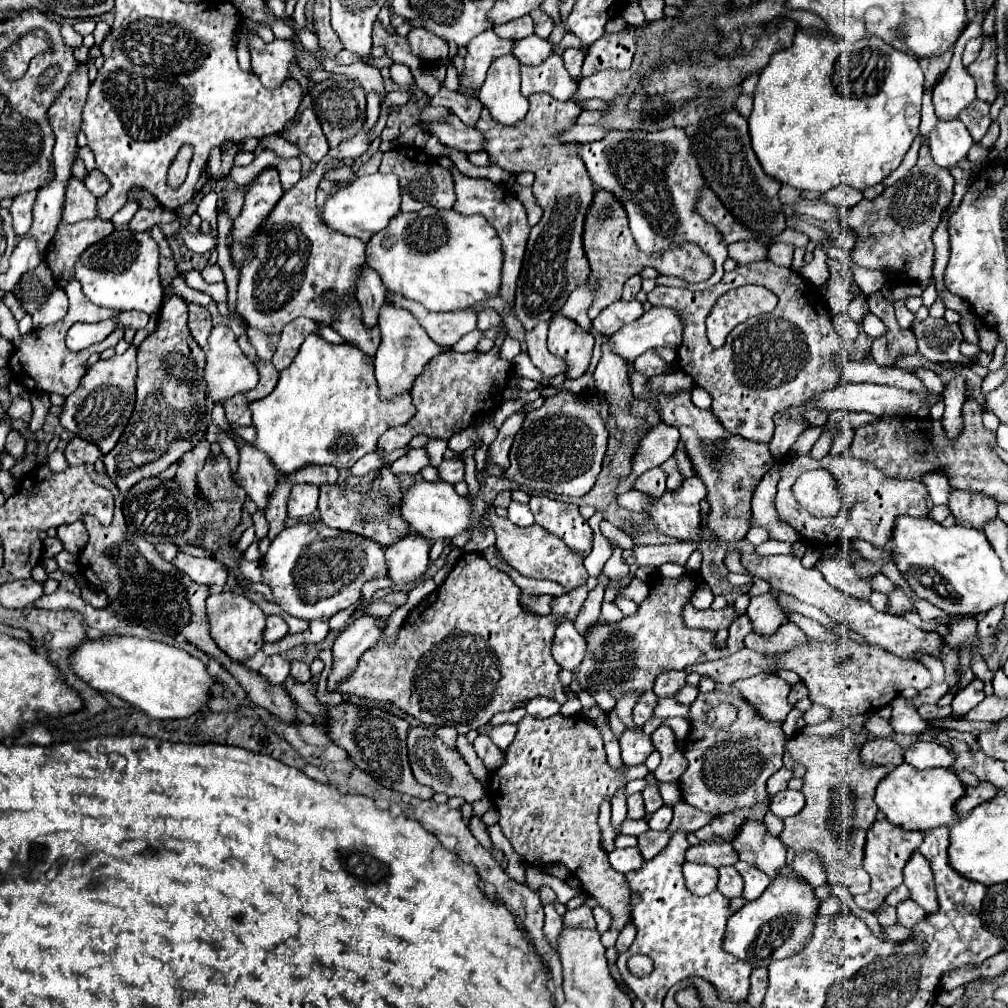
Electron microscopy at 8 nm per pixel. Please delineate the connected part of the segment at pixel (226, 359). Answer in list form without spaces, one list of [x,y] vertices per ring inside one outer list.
[[[216,325],[208,337],[208,353],[206,353],[206,369],[204,369],[206,397],[210,403],[224,403],[236,393],[246,393],[256,387],[258,371],[256,365],[240,351],[236,343],[236,335],[228,325]]]

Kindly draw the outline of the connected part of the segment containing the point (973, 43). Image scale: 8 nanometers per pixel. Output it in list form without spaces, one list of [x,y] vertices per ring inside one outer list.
[[[978,35],[978,37],[974,37],[974,39],[970,39],[970,41],[966,43],[966,49],[964,49],[964,55],[962,55],[962,63],[964,63],[964,67],[970,65],[970,63],[980,55],[982,41],[984,41],[984,35]]]

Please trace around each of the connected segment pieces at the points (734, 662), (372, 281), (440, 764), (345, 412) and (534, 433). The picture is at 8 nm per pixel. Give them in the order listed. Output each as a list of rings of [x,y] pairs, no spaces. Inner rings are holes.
[[[850,637],[846,641],[840,641],[834,645],[806,643],[806,645],[800,645],[784,655],[778,655],[778,657],[744,649],[744,651],[738,651],[720,661],[696,663],[692,667],[686,667],[684,673],[698,673],[700,677],[710,677],[716,683],[730,685],[738,679],[752,677],[762,671],[774,673],[776,669],[796,671],[800,675],[800,679],[806,683],[810,701],[830,709],[832,719],[842,719],[842,721],[848,721],[850,717],[856,717],[862,713],[878,711],[880,707],[894,701],[906,687],[924,691],[932,681],[930,671],[924,665],[918,665],[916,661],[900,659],[900,657],[880,649],[878,645],[860,645]]]
[[[364,267],[362,277],[358,279],[358,289],[356,289],[356,299],[362,307],[364,325],[374,327],[378,323],[380,307],[384,305],[384,295],[386,295],[386,289],[384,289],[380,277],[372,269]]]
[[[414,727],[408,731],[408,751],[412,753],[412,765],[410,767],[412,767],[416,781],[432,787],[434,791],[446,793],[448,797],[462,797],[468,803],[482,799],[484,797],[484,785],[472,777],[468,765],[464,763],[460,753],[456,749],[444,747],[444,743],[438,737],[434,737],[434,735],[426,737],[426,735],[428,733],[422,727]]]
[[[308,335],[294,363],[280,373],[276,389],[268,397],[252,401],[250,411],[252,427],[256,429],[256,441],[252,445],[270,457],[278,473],[290,475],[306,465],[334,465],[336,469],[352,467],[360,457],[376,451],[376,441],[386,429],[408,423],[414,415],[414,405],[408,393],[390,401],[380,401],[372,357],[364,355],[358,347],[350,343],[332,345],[318,335]]]
[[[570,391],[548,397],[536,411],[528,411],[522,431],[510,449],[510,469],[506,479],[532,491],[552,491],[558,495],[584,497],[600,473],[608,445],[608,431],[596,411],[576,401]]]

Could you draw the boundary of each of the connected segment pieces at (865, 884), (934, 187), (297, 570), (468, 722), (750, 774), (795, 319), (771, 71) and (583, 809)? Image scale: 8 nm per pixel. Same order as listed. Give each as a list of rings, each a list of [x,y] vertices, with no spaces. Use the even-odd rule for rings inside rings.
[[[866,731],[848,741],[804,735],[796,735],[788,741],[792,759],[806,767],[802,787],[806,805],[798,815],[784,819],[780,841],[786,849],[794,849],[794,853],[814,851],[824,865],[828,881],[844,885],[850,895],[860,895],[870,889],[870,877],[862,867],[866,831],[872,827],[878,813],[874,803],[876,785],[890,771],[890,767],[866,767],[860,763],[860,749],[864,741]]]
[[[922,145],[916,165],[898,183],[886,187],[874,201],[862,199],[846,213],[846,223],[858,233],[858,243],[848,255],[850,261],[864,269],[896,273],[896,277],[906,279],[906,283],[916,283],[926,289],[934,265],[934,245],[930,237],[942,211],[950,205],[952,195],[954,177],[948,169],[932,163],[928,145]]]
[[[322,521],[300,523],[284,529],[262,559],[262,583],[274,593],[274,603],[298,619],[330,619],[342,609],[358,603],[362,585],[386,575],[384,547],[352,535],[330,529]]]
[[[464,553],[446,581],[432,591],[404,621],[396,641],[388,645],[386,635],[380,635],[380,643],[370,647],[362,655],[354,675],[340,683],[338,691],[346,695],[358,695],[368,701],[384,701],[396,705],[406,715],[412,715],[424,725],[432,727],[454,727],[460,735],[486,725],[496,713],[524,707],[528,699],[548,697],[558,703],[566,703],[564,685],[558,679],[560,665],[550,653],[552,637],[556,631],[556,617],[576,619],[588,587],[582,585],[570,593],[556,597],[552,615],[542,617],[526,611],[520,605],[520,589],[504,573],[488,565],[480,553]]]
[[[700,693],[690,705],[690,725],[692,733],[684,741],[684,755],[688,759],[688,769],[680,777],[682,799],[704,813],[730,813],[756,803],[768,803],[766,781],[782,767],[784,741],[786,735],[780,723],[766,721],[758,715],[754,707],[744,703],[742,697],[732,693]],[[718,703],[732,703],[738,707],[738,719],[714,733],[706,723],[706,713]]]
[[[770,259],[750,265],[736,265],[720,283],[694,293],[682,287],[656,287],[648,301],[660,307],[672,307],[684,325],[684,339],[678,347],[678,367],[692,375],[698,387],[704,387],[714,403],[712,413],[734,435],[750,441],[768,443],[774,435],[772,415],[780,409],[800,405],[820,391],[834,387],[842,367],[832,365],[830,355],[842,353],[842,339],[832,329],[828,305],[822,293],[796,271],[778,267]],[[742,285],[762,285],[778,295],[778,307],[760,317],[760,325],[736,327],[720,349],[714,349],[706,337],[706,317],[720,295]]]
[[[798,29],[792,41],[792,47],[776,51],[770,57],[770,63],[762,69],[758,77],[758,85],[754,91],[754,109],[750,113],[750,137],[752,137],[752,147],[756,151],[756,157],[760,159],[760,165],[772,179],[776,179],[782,185],[790,185],[798,191],[816,191],[816,193],[826,193],[830,189],[846,183],[847,186],[856,187],[860,191],[880,183],[884,177],[888,177],[898,165],[902,163],[906,151],[910,149],[918,125],[920,125],[920,105],[922,105],[922,93],[924,93],[924,73],[918,65],[918,59],[912,55],[906,55],[902,51],[896,51],[894,47],[888,47],[882,39],[872,37],[864,39],[858,43],[836,43],[832,35],[822,35],[814,29]]]
[[[558,713],[548,719],[536,719],[532,715],[526,715],[518,723],[516,739],[506,749],[506,763],[492,773],[486,791],[500,813],[500,827],[508,837],[508,841],[512,843],[514,851],[526,863],[536,867],[562,863],[580,881],[582,891],[594,897],[600,903],[600,907],[604,907],[612,915],[610,929],[622,931],[628,923],[632,923],[628,911],[630,893],[624,875],[610,867],[608,855],[600,847],[600,827],[596,819],[598,819],[598,807],[606,797],[612,797],[618,791],[618,787],[628,783],[630,779],[644,775],[648,775],[646,765],[622,767],[622,771],[614,771],[606,761],[600,729],[584,721],[580,715],[564,717]]]

